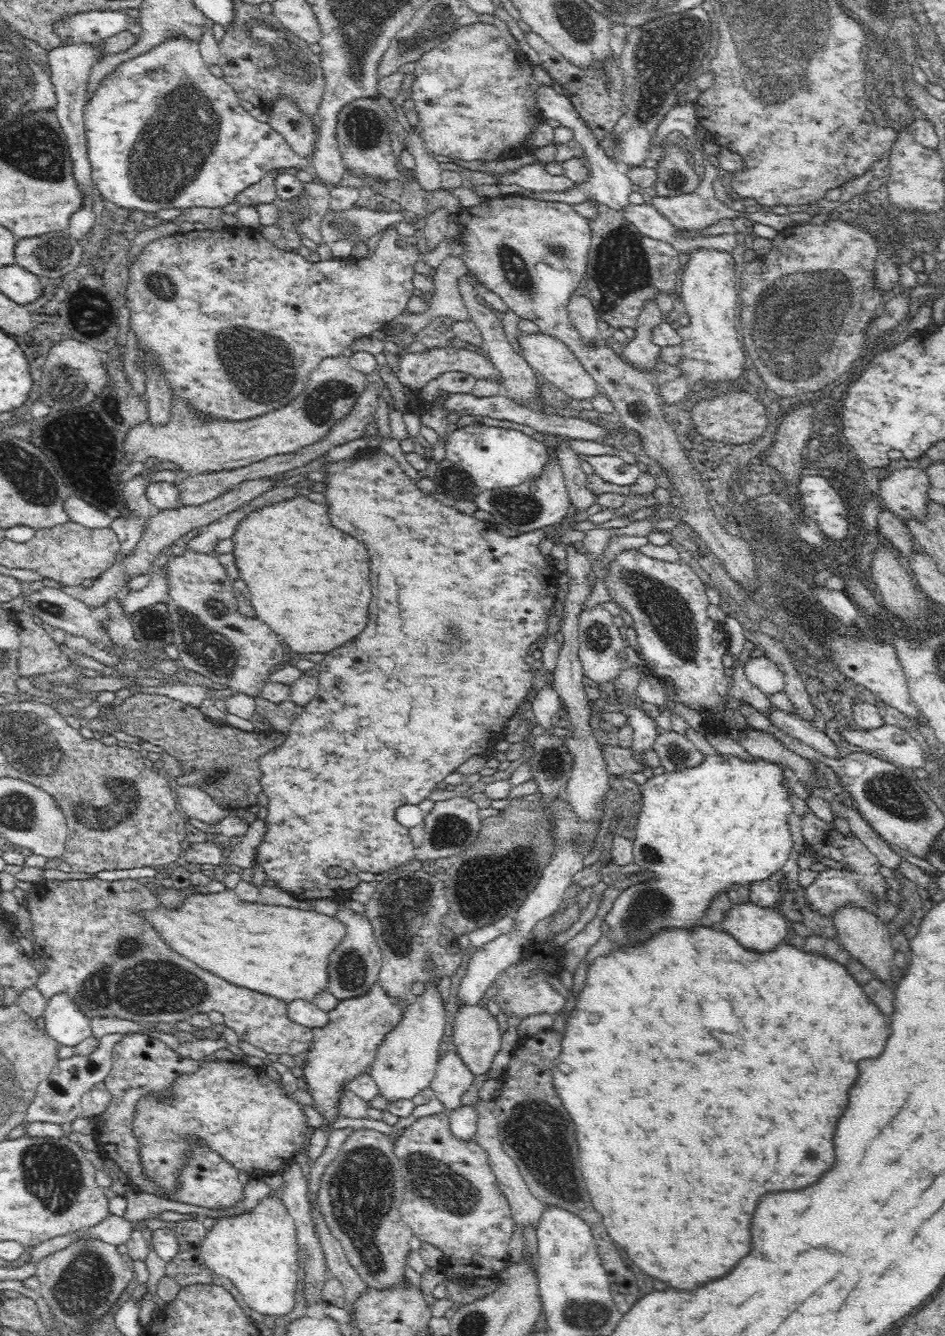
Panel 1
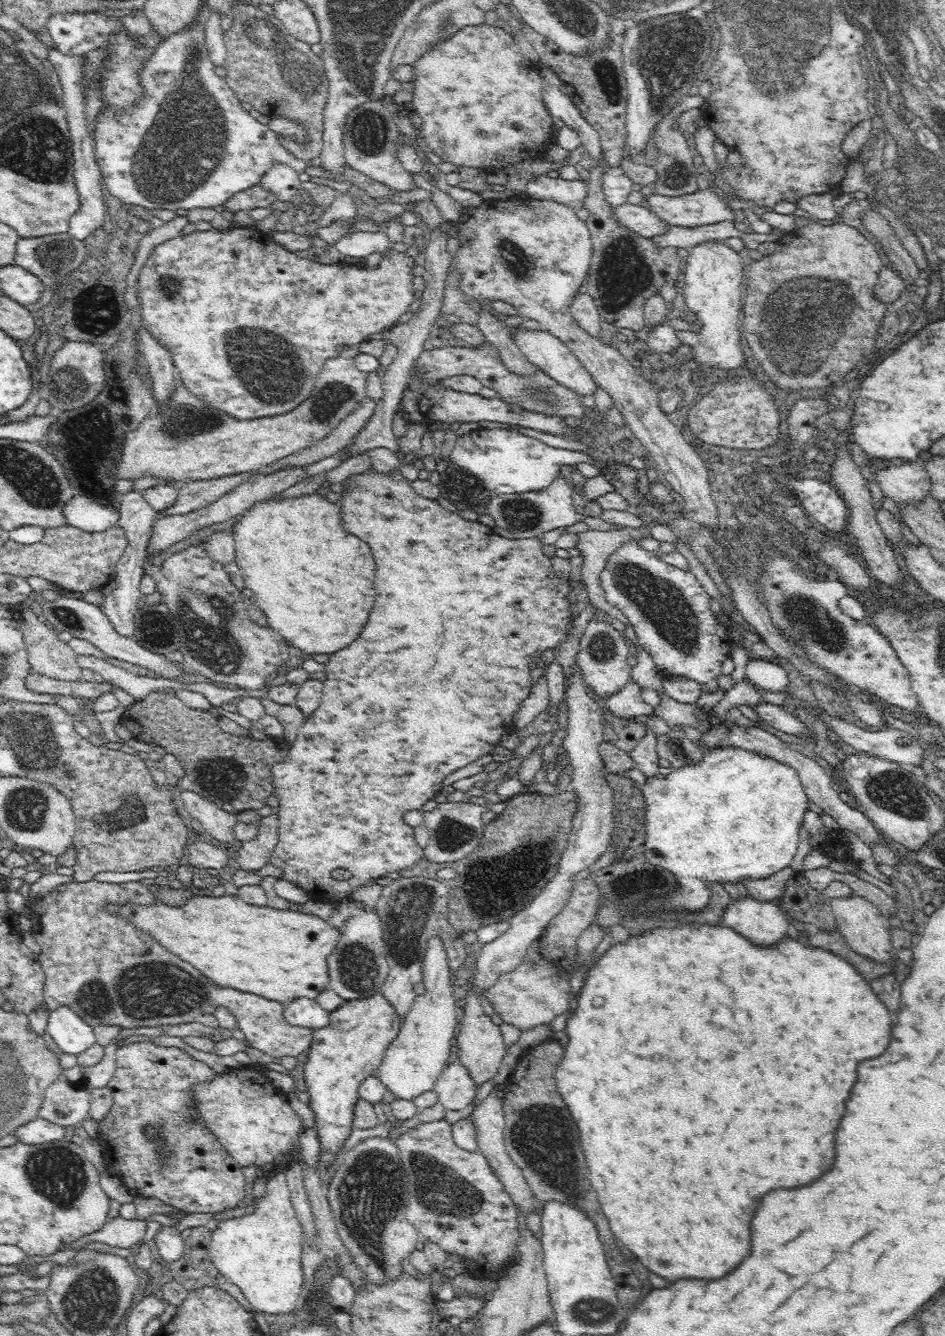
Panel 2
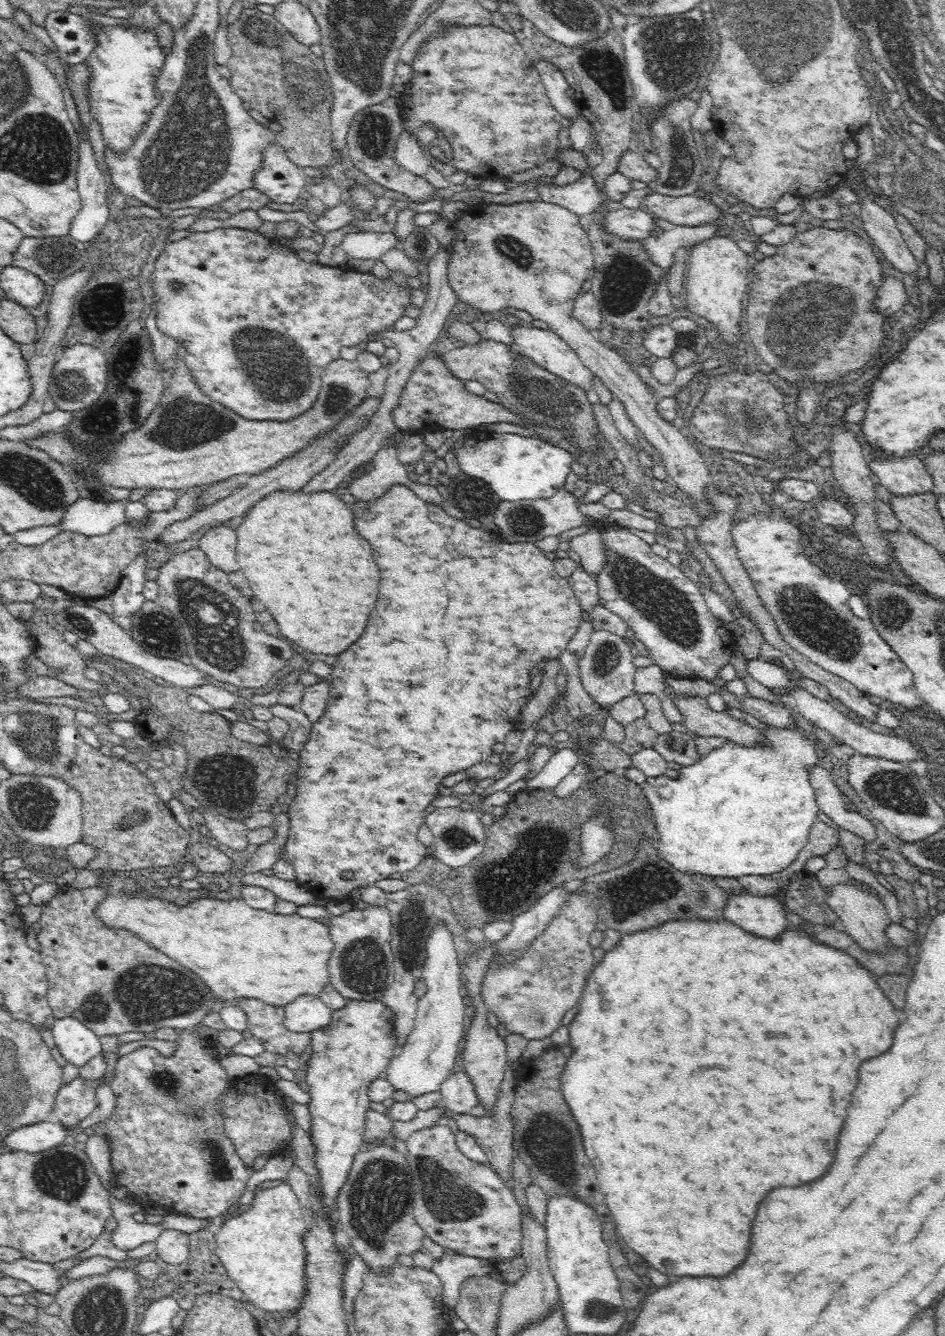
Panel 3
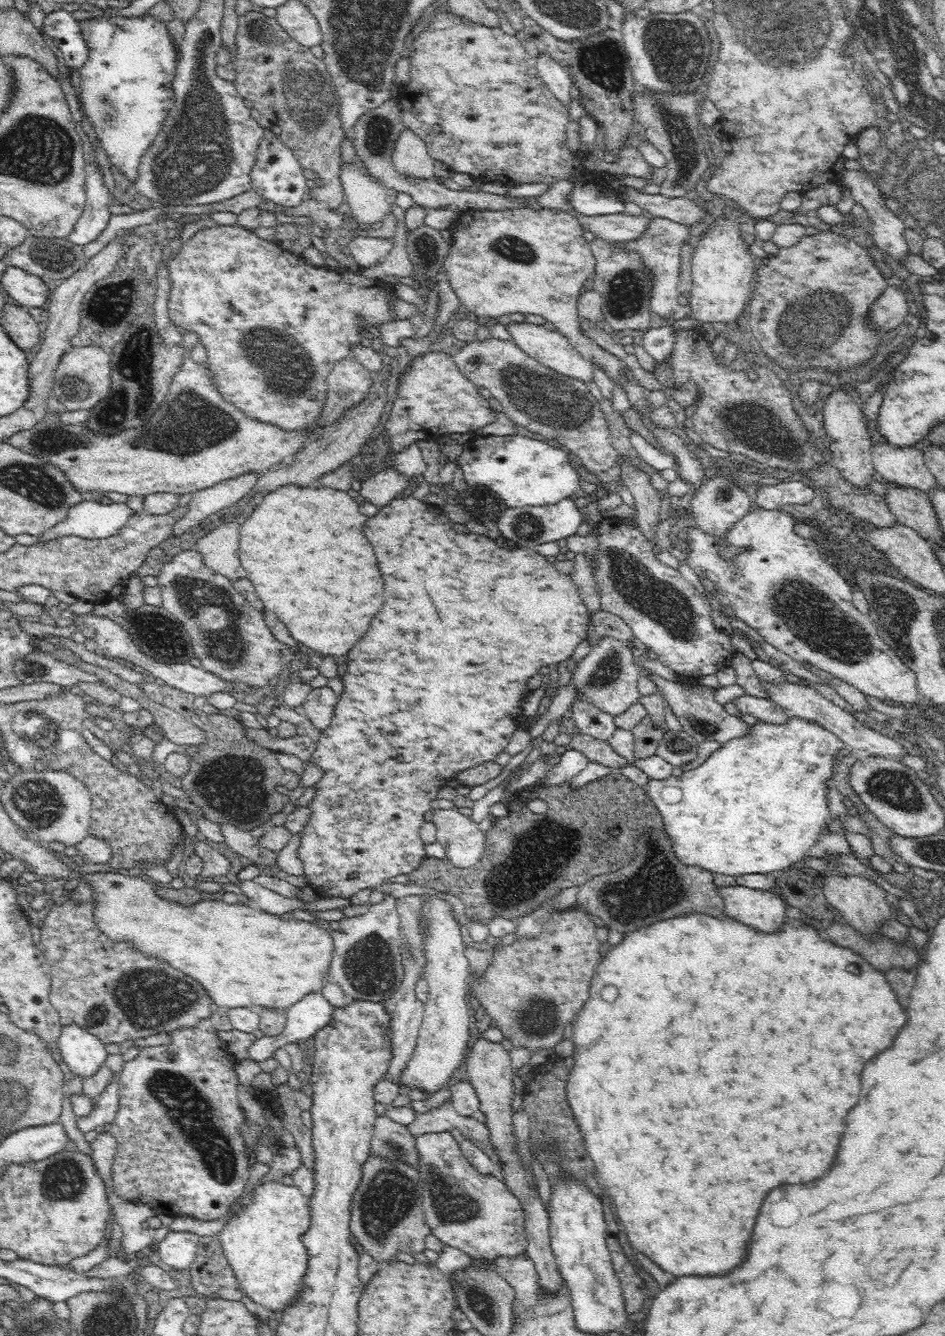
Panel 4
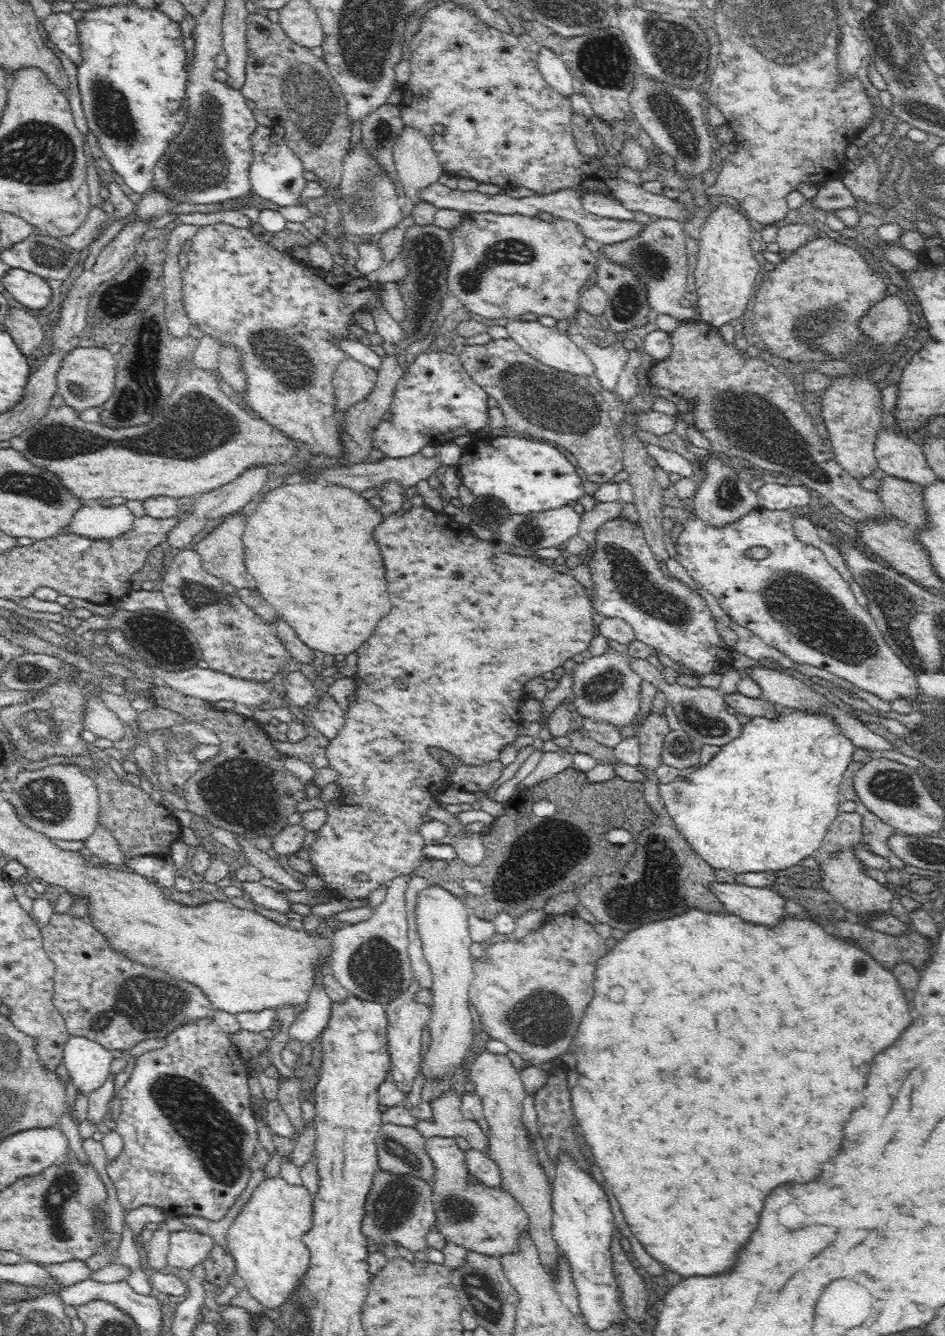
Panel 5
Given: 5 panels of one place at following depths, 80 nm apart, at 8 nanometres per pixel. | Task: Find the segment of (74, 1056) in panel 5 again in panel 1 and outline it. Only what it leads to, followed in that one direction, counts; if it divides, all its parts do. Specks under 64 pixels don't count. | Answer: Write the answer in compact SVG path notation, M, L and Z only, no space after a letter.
M66 993L54 995L43 1015L47 1034L59 1045L76 1047L92 1036L90 1018L84 1016Z

